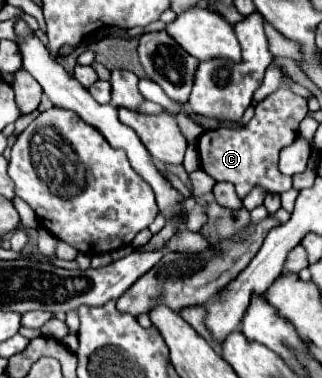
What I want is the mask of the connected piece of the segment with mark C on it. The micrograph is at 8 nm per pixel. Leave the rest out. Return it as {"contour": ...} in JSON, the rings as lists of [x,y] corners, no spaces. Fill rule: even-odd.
{"contour":[[[280,86],[274,94],[256,104],[256,114],[242,130],[216,128],[206,130],[198,140],[198,154],[202,170],[214,180],[226,180],[236,186],[236,194],[244,198],[252,188],[260,186],[266,192],[286,192],[292,186],[292,178],[278,172],[278,152],[298,136],[298,124],[306,116],[306,100],[286,86]]]}

